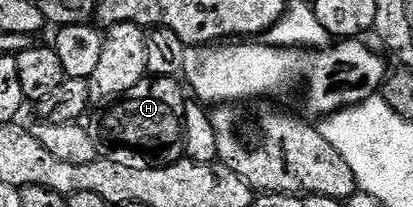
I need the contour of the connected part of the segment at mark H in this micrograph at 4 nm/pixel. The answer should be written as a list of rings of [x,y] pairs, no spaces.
[[[147,77],[132,85],[128,93],[113,100],[105,108],[107,111],[103,113],[102,120],[98,123],[99,129],[102,130],[101,142],[115,143],[118,147],[139,151],[140,154],[150,158],[147,160],[158,165],[183,158],[182,138],[188,95],[183,84],[181,82],[178,84],[178,81],[174,77]]]

